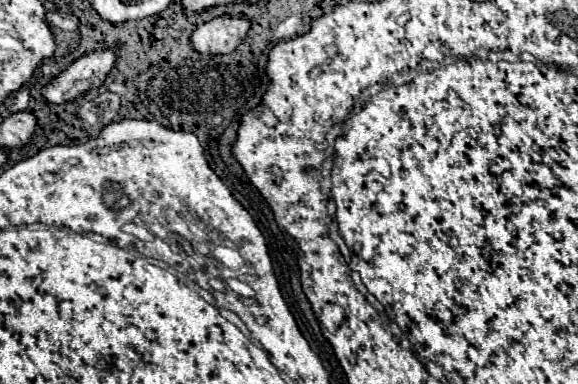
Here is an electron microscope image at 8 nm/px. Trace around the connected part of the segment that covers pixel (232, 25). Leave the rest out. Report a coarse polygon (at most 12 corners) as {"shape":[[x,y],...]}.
{"shape":[[246,16],[200,24],[192,46],[202,54],[230,54],[250,30]]}

